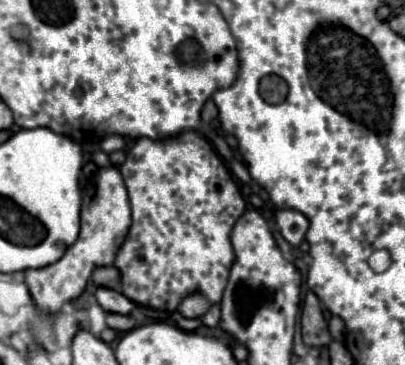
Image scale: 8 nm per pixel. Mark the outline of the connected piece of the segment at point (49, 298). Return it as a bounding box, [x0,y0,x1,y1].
[25,166,131,314]

